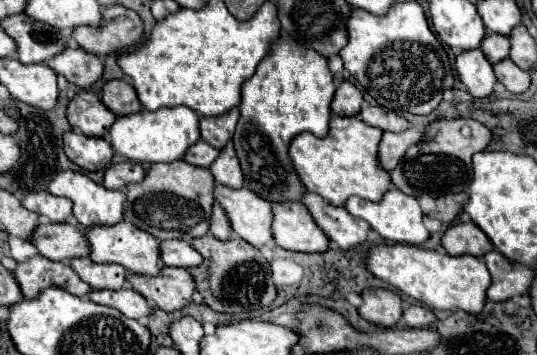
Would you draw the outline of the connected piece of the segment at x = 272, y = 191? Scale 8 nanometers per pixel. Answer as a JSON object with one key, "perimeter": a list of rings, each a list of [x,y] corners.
{"perimeter":[[[284,33],[270,43],[268,57],[260,61],[256,73],[242,85],[240,119],[232,139],[248,189],[270,203],[300,199],[304,185],[290,163],[288,145],[304,131],[314,133],[316,137],[328,135],[328,121],[332,117],[330,101],[334,91],[332,73],[320,53],[298,45]]]}

